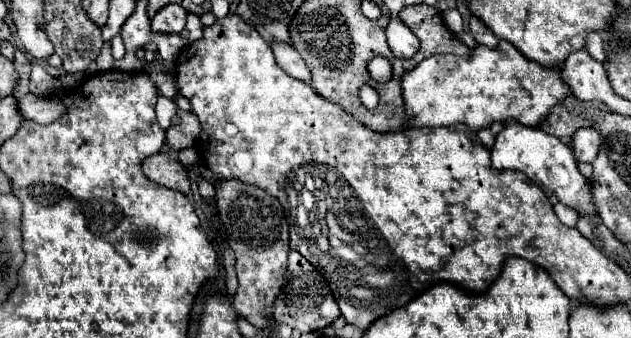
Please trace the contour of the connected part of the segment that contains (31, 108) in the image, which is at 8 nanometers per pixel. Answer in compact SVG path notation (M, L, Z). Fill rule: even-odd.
M25 94L17 100L17 110L21 112L23 118L35 120L39 124L49 124L55 118L61 116L63 112L63 104L57 104L55 100L47 100L47 98L39 98L35 94Z

